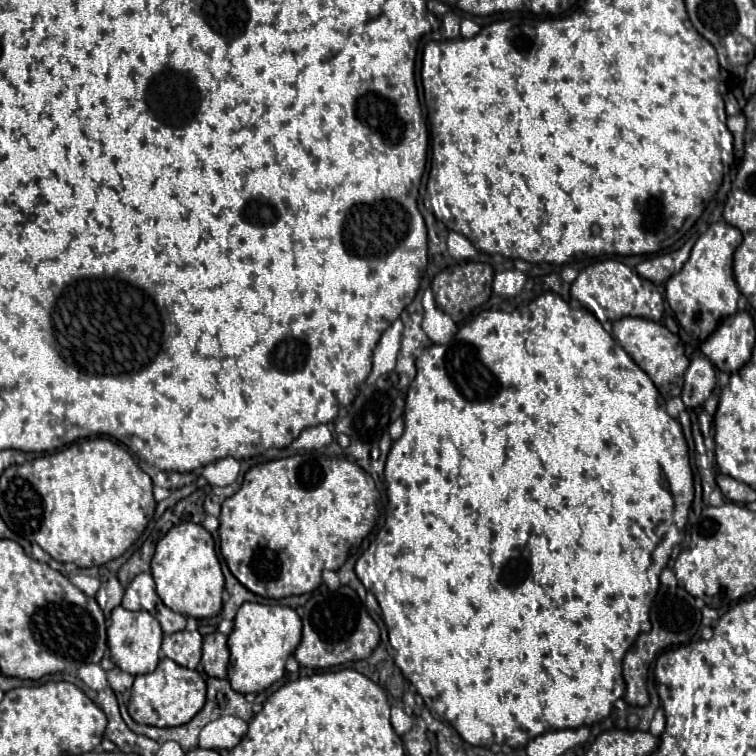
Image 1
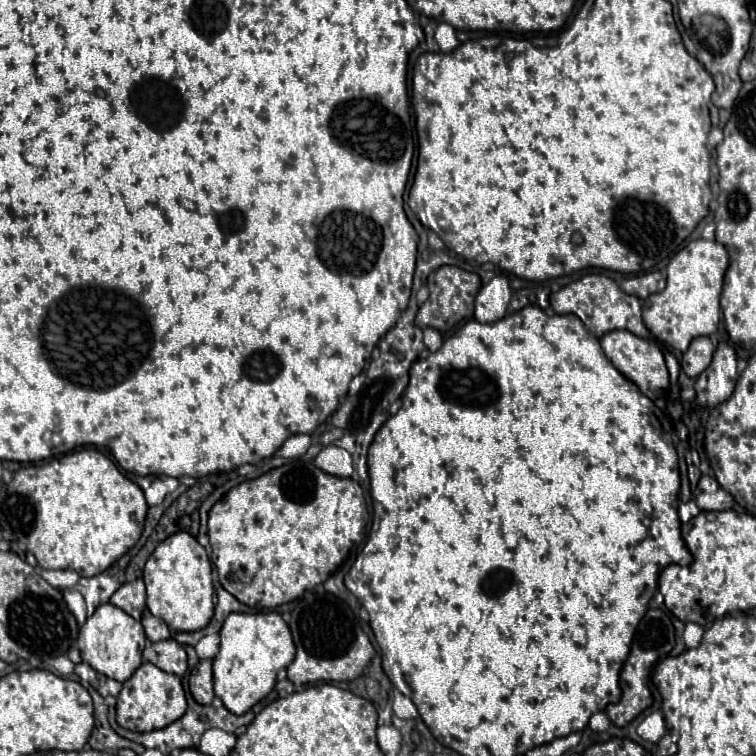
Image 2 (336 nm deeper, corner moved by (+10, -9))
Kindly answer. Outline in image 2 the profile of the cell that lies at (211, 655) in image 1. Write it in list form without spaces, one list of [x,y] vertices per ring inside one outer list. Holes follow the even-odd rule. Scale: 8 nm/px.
[[[200,661],[192,671],[188,679],[188,689],[192,697],[200,705],[210,705],[214,699],[214,687],[212,687],[212,661]]]

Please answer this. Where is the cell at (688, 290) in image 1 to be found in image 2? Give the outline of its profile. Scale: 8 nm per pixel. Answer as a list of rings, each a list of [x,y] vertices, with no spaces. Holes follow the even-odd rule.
[[[694,239],[668,263],[668,283],[660,293],[650,295],[642,305],[642,319],[648,331],[678,351],[686,351],[694,337],[712,335],[720,323],[720,293],[728,269],[728,251],[718,241]]]

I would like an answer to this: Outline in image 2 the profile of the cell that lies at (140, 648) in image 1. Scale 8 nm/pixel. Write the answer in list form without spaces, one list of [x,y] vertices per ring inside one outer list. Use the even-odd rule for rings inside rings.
[[[104,603],[80,627],[76,643],[80,649],[82,661],[88,663],[94,671],[116,681],[126,681],[142,665],[142,649],[146,639],[144,639],[144,629],[140,621],[132,619],[128,613],[124,613],[116,605]]]

